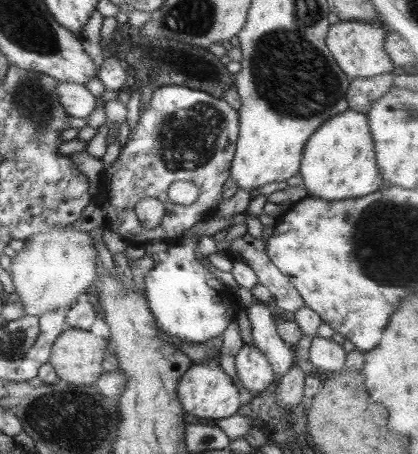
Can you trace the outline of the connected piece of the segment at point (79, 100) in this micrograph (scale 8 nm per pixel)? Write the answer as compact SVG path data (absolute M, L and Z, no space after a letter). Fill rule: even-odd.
M61 83L55 87L58 103L64 108L68 117L84 119L95 107L95 97L86 90L84 85Z

